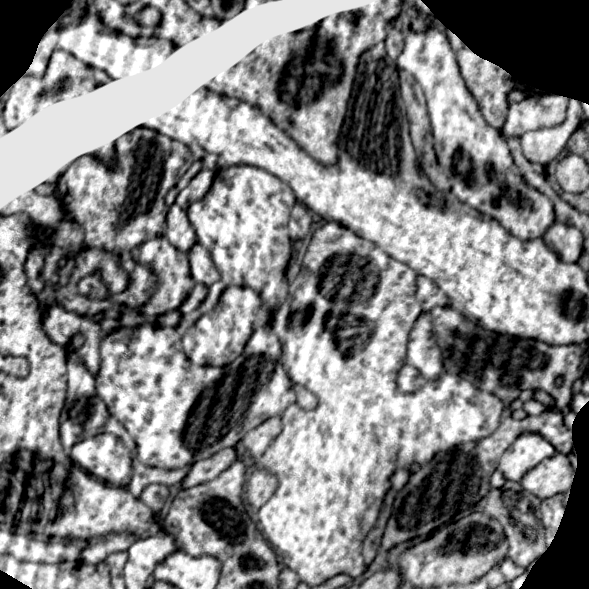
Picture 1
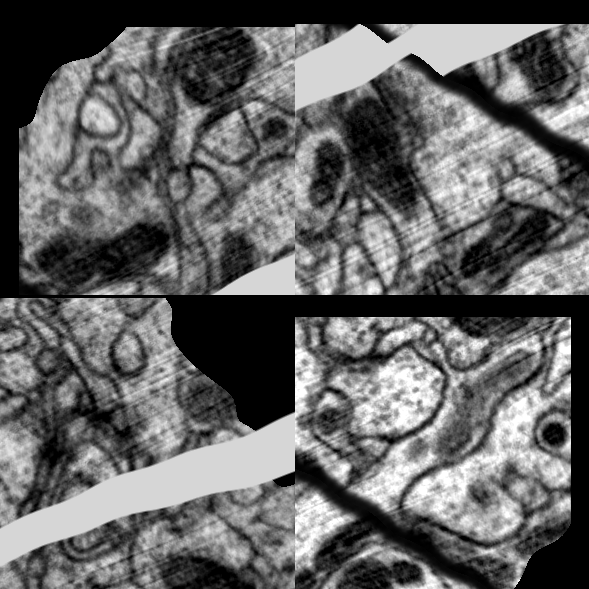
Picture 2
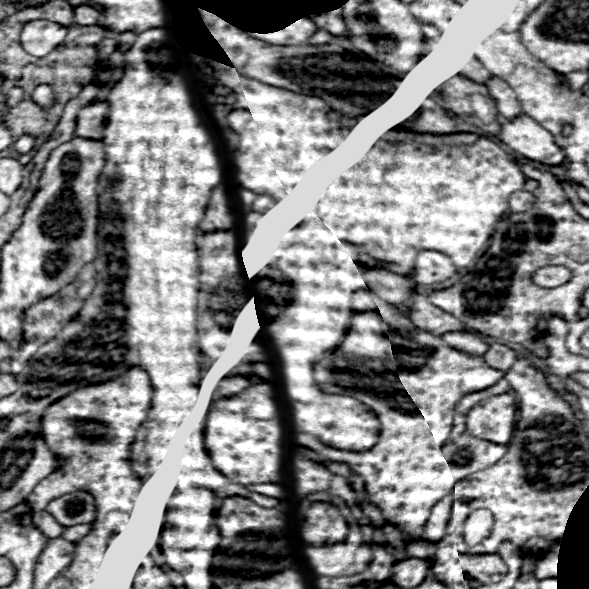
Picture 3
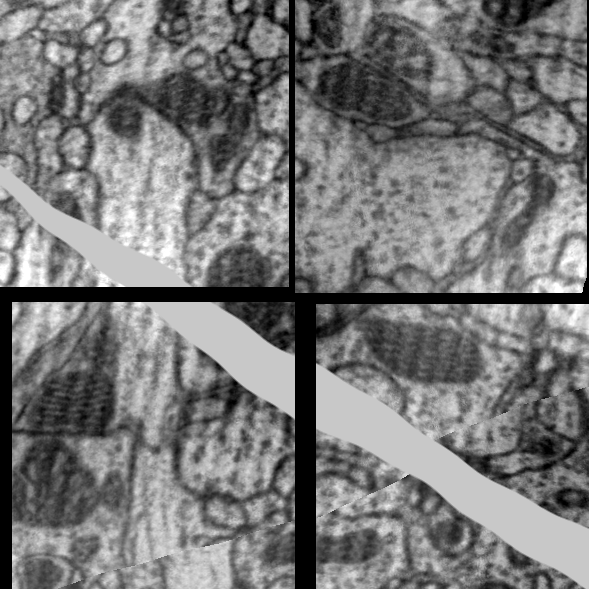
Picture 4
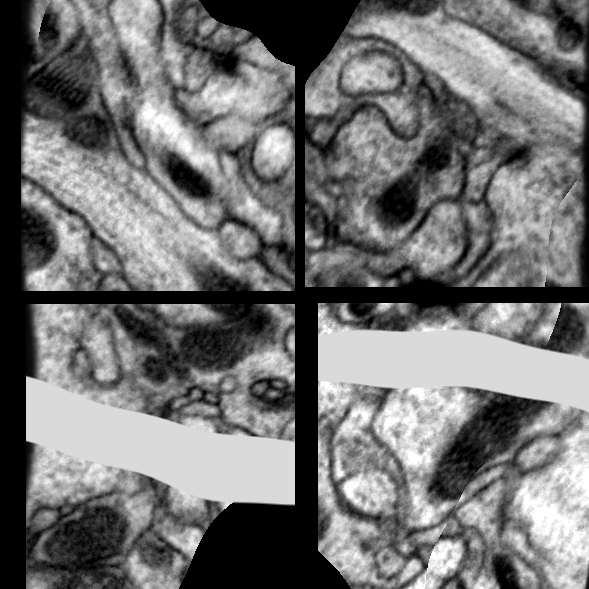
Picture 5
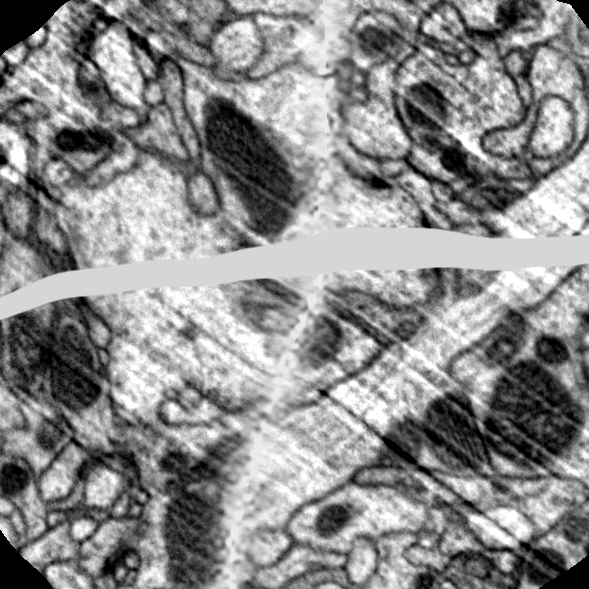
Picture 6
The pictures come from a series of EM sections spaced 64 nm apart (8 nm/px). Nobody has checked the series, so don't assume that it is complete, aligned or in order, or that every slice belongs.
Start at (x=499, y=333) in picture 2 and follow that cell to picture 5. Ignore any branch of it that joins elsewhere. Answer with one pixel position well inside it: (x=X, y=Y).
(x=393, y=185)

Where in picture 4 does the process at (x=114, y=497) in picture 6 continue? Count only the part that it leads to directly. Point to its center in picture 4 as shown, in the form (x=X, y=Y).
(x=267, y=39)

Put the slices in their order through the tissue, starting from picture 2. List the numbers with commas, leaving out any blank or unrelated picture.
2, 3, 1, 4, 5, 6

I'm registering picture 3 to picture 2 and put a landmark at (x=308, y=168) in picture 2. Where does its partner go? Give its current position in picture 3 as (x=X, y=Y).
(x=391, y=17)

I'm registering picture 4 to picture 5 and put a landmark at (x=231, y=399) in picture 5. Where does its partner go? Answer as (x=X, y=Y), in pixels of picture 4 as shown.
(x=209, y=46)

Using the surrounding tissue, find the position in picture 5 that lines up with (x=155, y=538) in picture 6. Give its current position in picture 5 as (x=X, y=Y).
(x=235, y=372)

